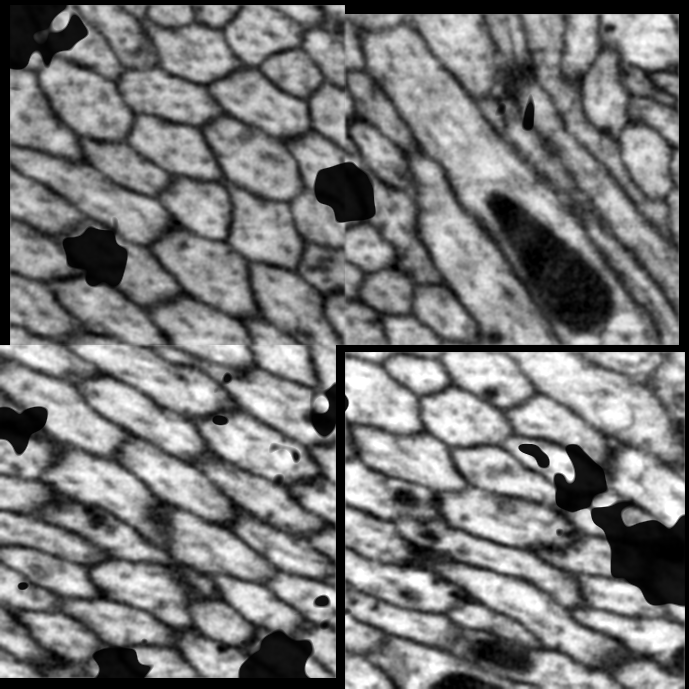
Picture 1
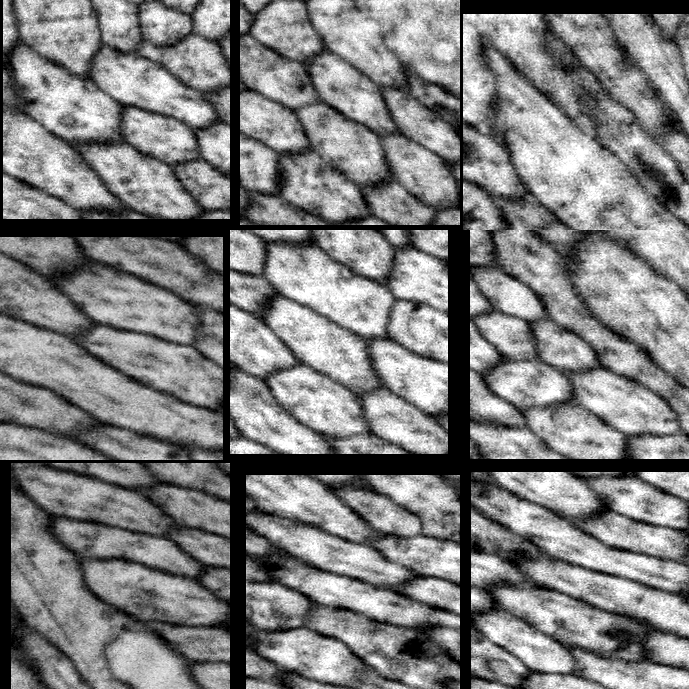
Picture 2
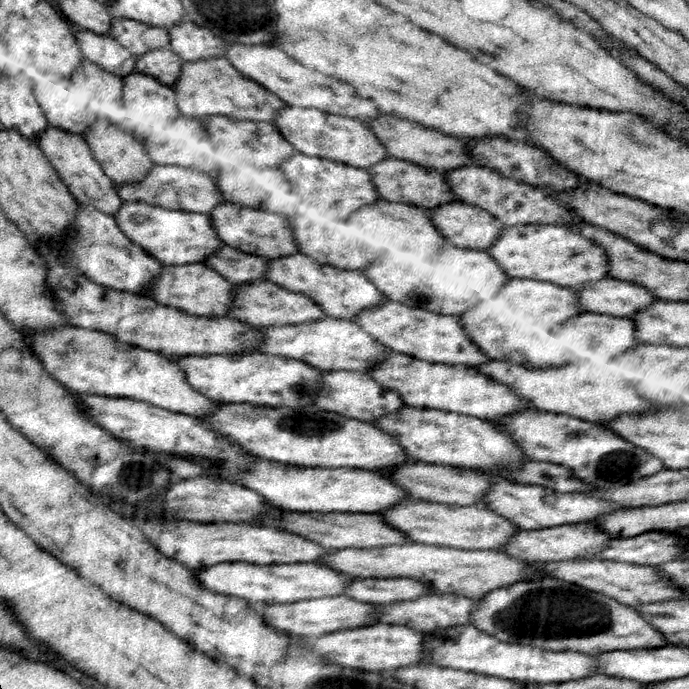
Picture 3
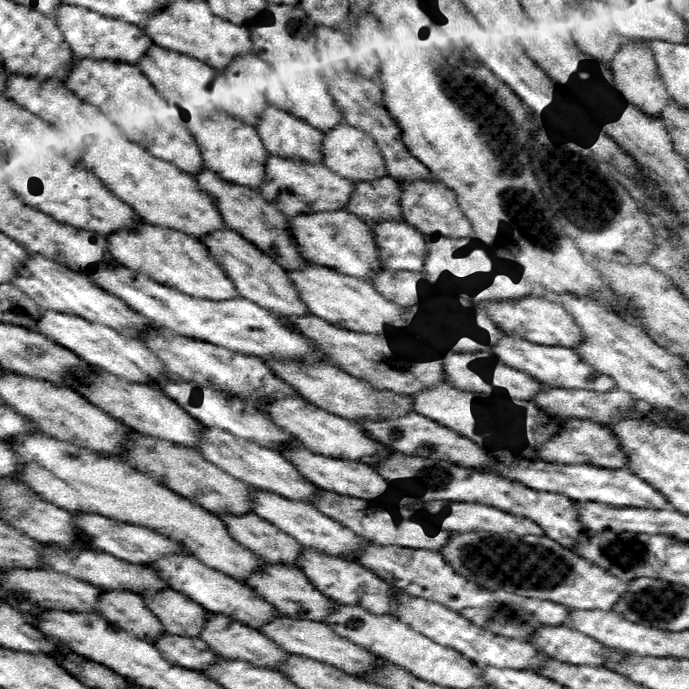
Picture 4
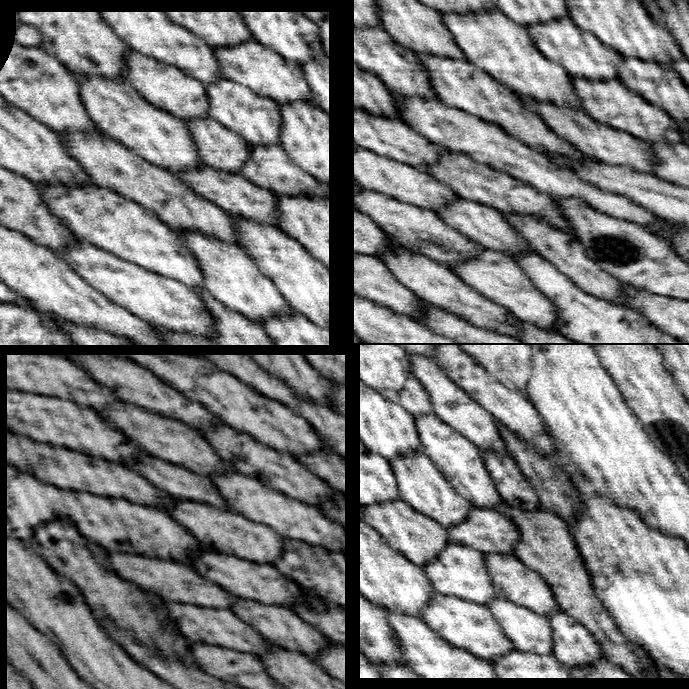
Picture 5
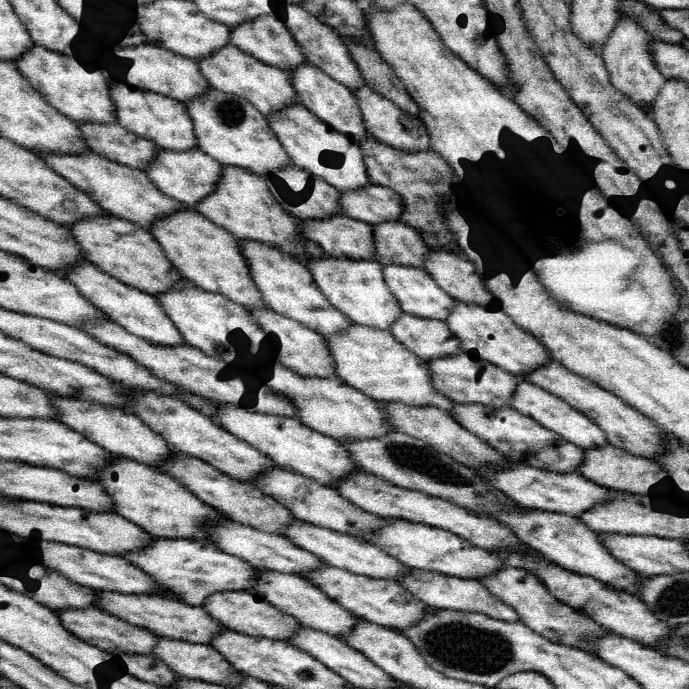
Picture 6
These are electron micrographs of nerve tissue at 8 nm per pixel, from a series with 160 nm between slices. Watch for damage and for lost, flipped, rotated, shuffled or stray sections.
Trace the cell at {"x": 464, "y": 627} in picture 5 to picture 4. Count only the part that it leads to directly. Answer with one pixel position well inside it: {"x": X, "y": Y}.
{"x": 340, "y": 240}

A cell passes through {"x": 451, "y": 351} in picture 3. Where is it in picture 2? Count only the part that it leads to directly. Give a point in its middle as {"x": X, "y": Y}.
{"x": 306, "y": 275}

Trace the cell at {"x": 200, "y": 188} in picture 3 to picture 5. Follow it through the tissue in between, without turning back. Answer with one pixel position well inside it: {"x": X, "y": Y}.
{"x": 140, "y": 23}

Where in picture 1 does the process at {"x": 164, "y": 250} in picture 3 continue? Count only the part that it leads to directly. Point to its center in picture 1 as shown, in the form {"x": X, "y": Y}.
{"x": 90, "y": 104}

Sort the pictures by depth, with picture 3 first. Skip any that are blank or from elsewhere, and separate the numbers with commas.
3, 2, 5, 6, 1, 4

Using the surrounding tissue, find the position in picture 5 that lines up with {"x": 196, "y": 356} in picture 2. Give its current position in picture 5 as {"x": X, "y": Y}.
{"x": 224, "y": 312}

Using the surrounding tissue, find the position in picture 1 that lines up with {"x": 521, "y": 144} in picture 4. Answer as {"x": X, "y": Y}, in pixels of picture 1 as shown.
{"x": 515, "y": 237}

